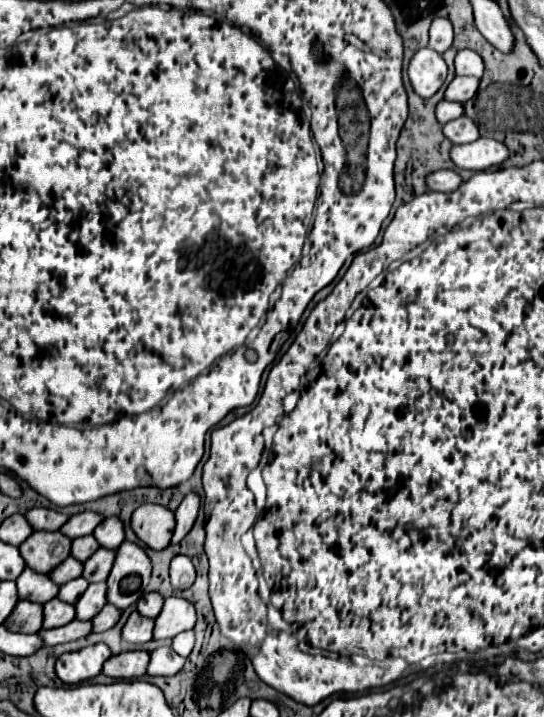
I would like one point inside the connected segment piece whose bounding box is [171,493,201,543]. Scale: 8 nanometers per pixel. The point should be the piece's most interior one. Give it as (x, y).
(187, 513)

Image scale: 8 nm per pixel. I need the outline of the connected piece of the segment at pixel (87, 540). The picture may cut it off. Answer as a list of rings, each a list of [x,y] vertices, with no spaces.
[[[87,535],[87,537],[79,537],[79,539],[73,539],[73,547],[71,547],[71,555],[79,561],[87,561],[95,551],[99,549],[99,543],[93,535]]]

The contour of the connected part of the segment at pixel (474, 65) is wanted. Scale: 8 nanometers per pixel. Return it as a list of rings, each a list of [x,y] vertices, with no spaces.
[[[461,49],[455,57],[455,69],[457,69],[457,75],[479,75],[481,77],[485,71],[485,63],[477,51]]]

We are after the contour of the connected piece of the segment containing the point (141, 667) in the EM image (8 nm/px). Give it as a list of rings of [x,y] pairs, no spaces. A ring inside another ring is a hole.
[[[127,651],[121,655],[113,655],[105,663],[103,673],[115,679],[139,679],[147,673],[147,665],[149,665],[147,651]]]

